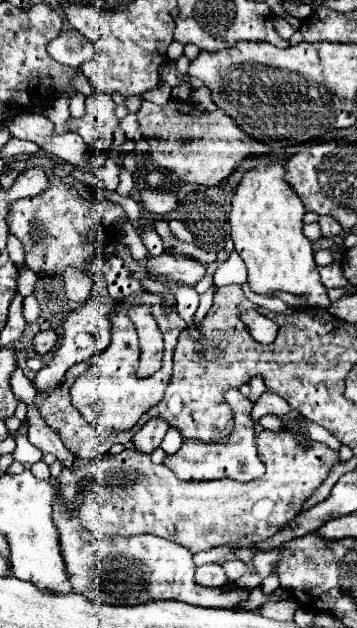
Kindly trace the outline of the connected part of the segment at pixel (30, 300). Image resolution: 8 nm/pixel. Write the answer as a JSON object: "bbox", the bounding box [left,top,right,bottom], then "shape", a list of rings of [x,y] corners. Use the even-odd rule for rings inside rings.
{"bbox":[23,295,41,323],"shape":[[[33,295],[25,297],[23,317],[27,319],[27,323],[35,323],[35,321],[37,321],[37,317],[39,317],[39,313],[41,313],[41,309],[39,309],[39,303],[37,303],[37,299],[35,299]]]}

